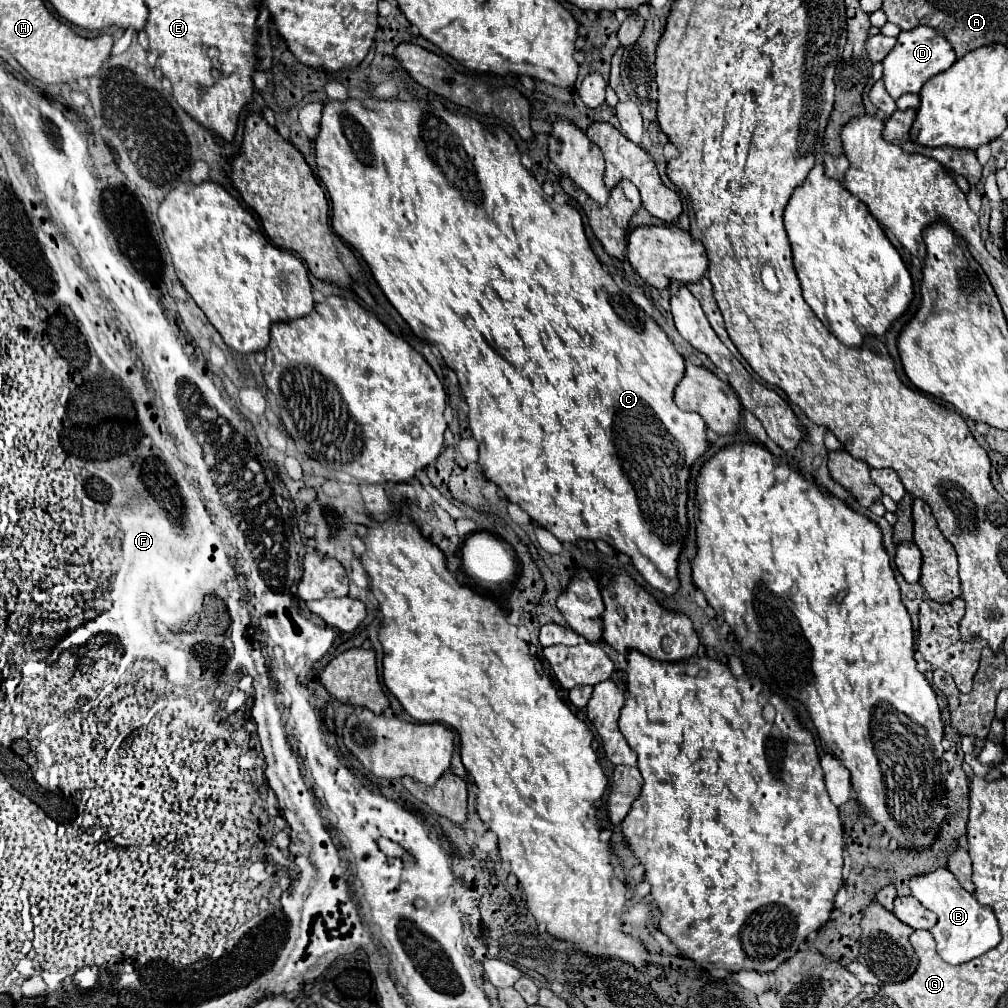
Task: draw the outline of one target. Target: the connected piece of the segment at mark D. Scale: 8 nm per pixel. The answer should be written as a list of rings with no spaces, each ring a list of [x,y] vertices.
[[[915,27],[911,31],[901,31],[897,45],[883,59],[883,83],[893,99],[899,99],[905,93],[919,93],[929,77],[949,69],[957,61],[951,43],[931,27]]]

